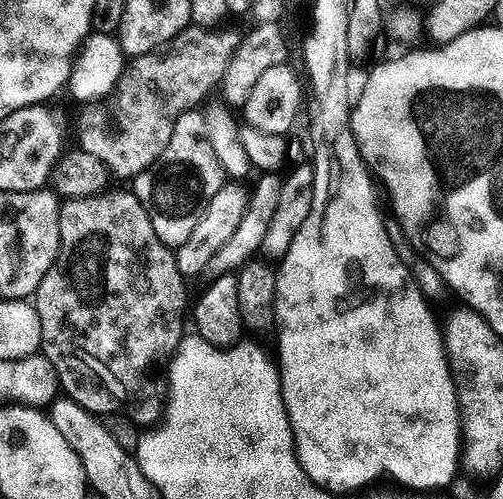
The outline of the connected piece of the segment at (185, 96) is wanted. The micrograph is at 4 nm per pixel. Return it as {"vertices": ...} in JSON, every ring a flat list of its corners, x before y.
{"vertices":[[195,25,186,26,172,42,174,53,148,53,144,56,131,58,122,70,120,82,113,97,98,102,86,103,78,113,77,144,88,155,96,155,100,163,104,163,115,178,133,179,137,173,143,173,153,161,160,159,164,147,168,147,168,139,172,139,172,127,176,127,176,119,199,103,214,86,221,82,227,70,231,55,240,40,239,32,226,28,209,30]]}

